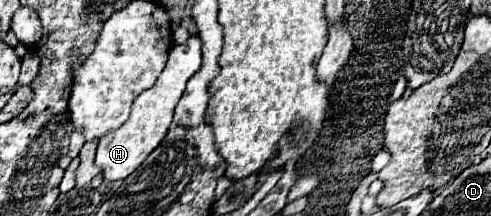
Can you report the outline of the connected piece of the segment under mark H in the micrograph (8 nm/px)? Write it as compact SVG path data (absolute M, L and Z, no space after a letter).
M192 35L186 43L174 45L170 49L170 55L168 55L168 61L166 61L166 67L164 67L162 75L154 83L154 87L144 91L134 101L130 119L120 129L100 137L100 143L98 143L98 149L96 149L96 165L102 169L106 181L126 179L162 143L162 139L166 137L166 131L172 123L174 107L180 101L180 95L184 93L186 81L194 75L194 71L200 67L200 63L202 63L202 57L200 57L200 39L198 39L198 35Z

